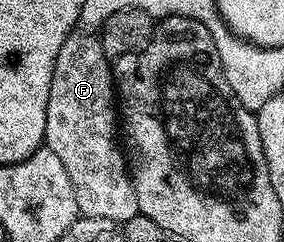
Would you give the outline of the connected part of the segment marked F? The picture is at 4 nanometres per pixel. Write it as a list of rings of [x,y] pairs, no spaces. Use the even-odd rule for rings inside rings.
[[[75,32],[64,40],[60,56],[56,56],[56,68],[52,72],[52,88],[48,92],[48,116],[46,117],[46,137],[44,144],[56,152],[72,188],[76,192],[76,204],[81,217],[100,216],[100,220],[112,220],[121,224],[132,220],[138,212],[138,201],[134,191],[131,171],[126,171],[126,158],[118,147],[120,134],[116,129],[116,87],[111,59],[107,58],[102,39],[94,32]]]

